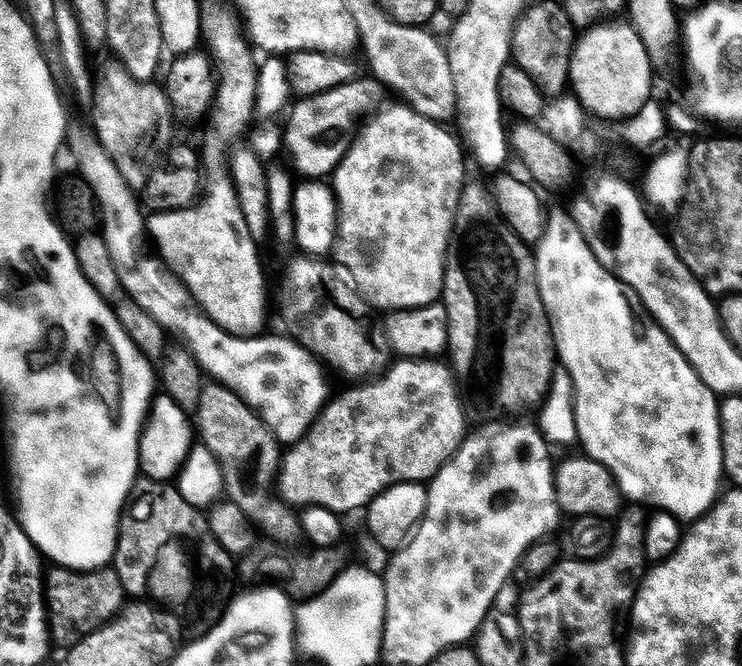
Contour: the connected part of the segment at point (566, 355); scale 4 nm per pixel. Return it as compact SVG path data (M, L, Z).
M549 211L539 244L534 248L534 259L536 261L536 281L542 302L546 306L548 320L552 324L552 337L556 339L556 355L563 371L570 374L574 389L574 403L576 406L576 435L579 447L586 453L589 460L597 460L610 474L616 477L620 485L621 496L640 506L653 504L661 513L668 513L680 522L695 522L712 509L721 495L720 480L725 479L724 474L724 451L722 450L722 438L720 437L720 405L717 393L711 392L709 388L698 378L698 374L690 366L690 362L680 353L678 346L671 340L663 328L655 322L648 325L639 324L636 321L636 312L632 309L633 301L623 284L613 272L608 272L598 262L594 250L586 242L586 238L580 232L580 227L572 219L567 211Z

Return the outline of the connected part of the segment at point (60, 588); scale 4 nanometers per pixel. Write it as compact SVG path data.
M56 566L46 576L46 603L53 621L69 624L74 631L80 632L76 634L87 634L112 623L126 606L126 597L122 578L118 578L115 567L77 572L74 568Z

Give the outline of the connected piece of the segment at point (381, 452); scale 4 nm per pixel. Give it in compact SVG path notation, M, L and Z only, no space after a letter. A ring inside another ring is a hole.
M401 359L396 363L379 378L352 386L337 400L336 397L329 399L312 429L283 453L278 468L278 494L292 508L325 508L337 514L356 512L359 508L361 511L367 509L372 500L381 496L387 488L430 482L454 459L469 429L464 421L466 405L451 367L435 359Z

